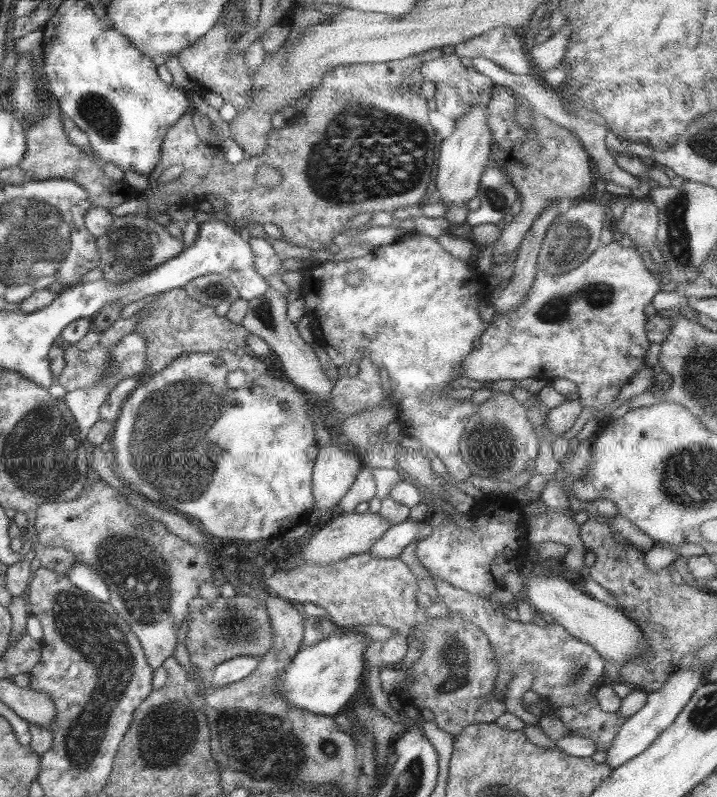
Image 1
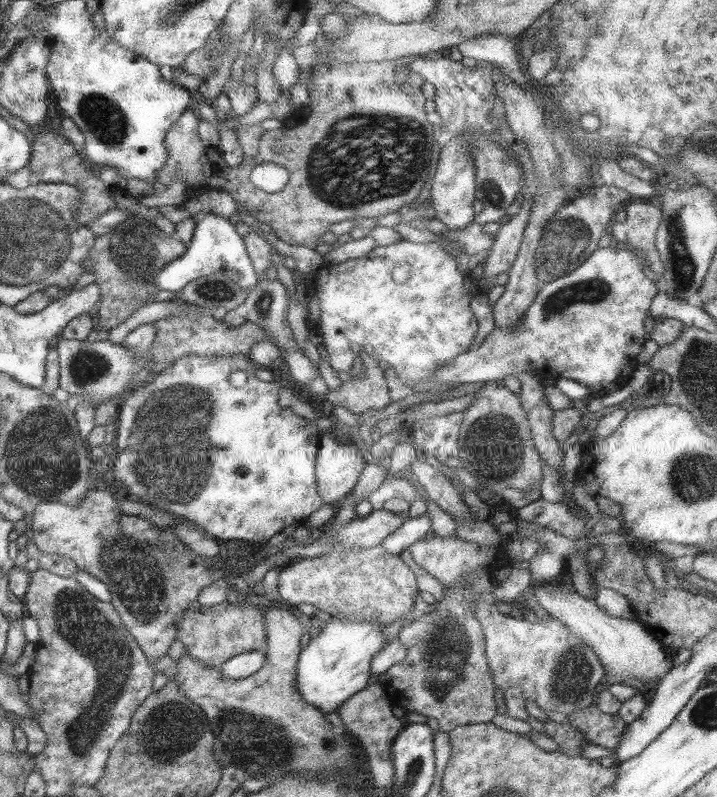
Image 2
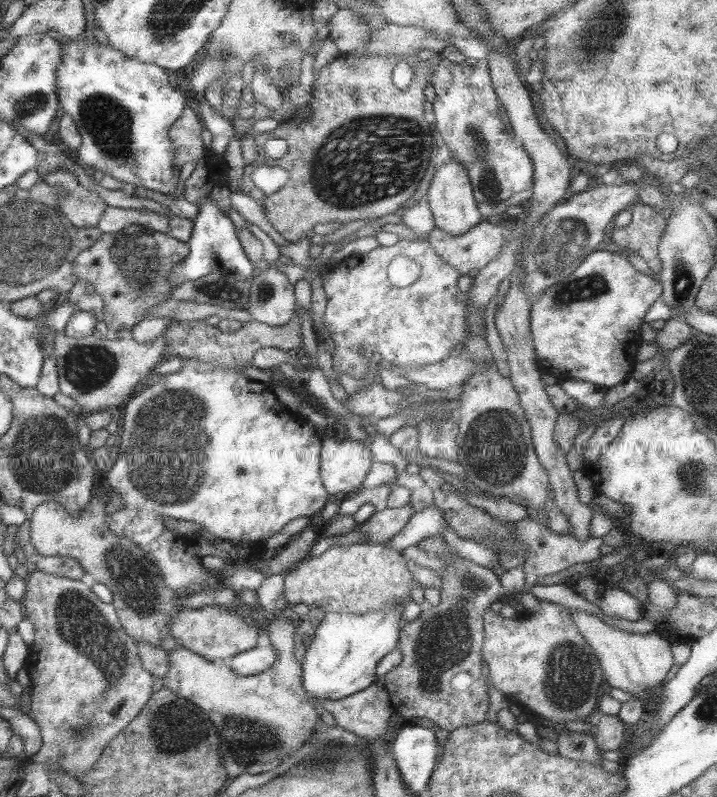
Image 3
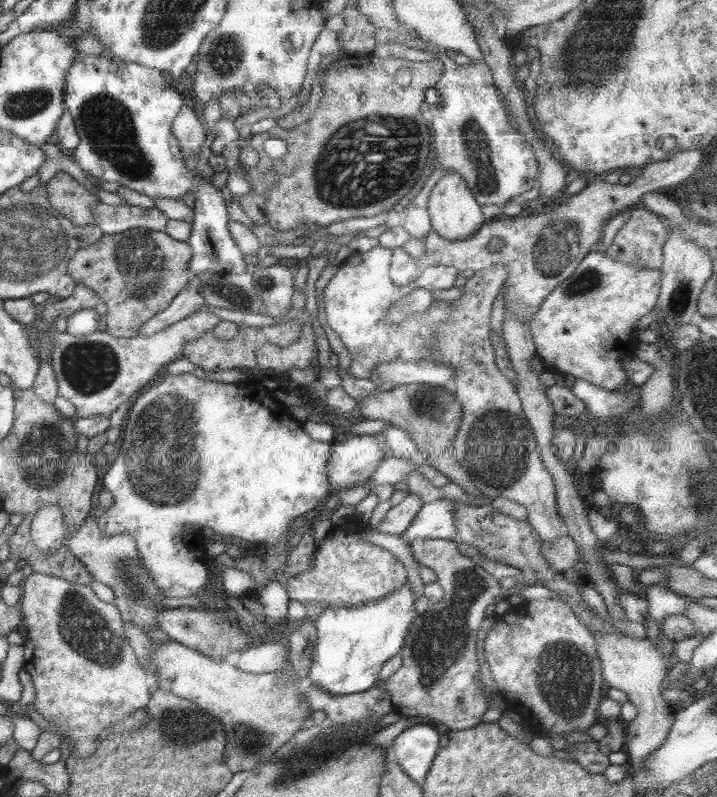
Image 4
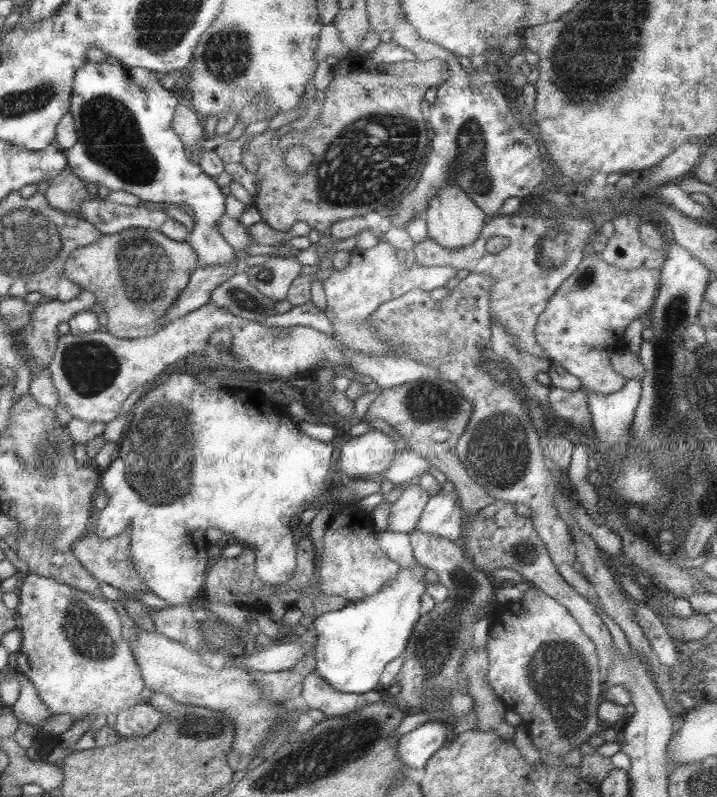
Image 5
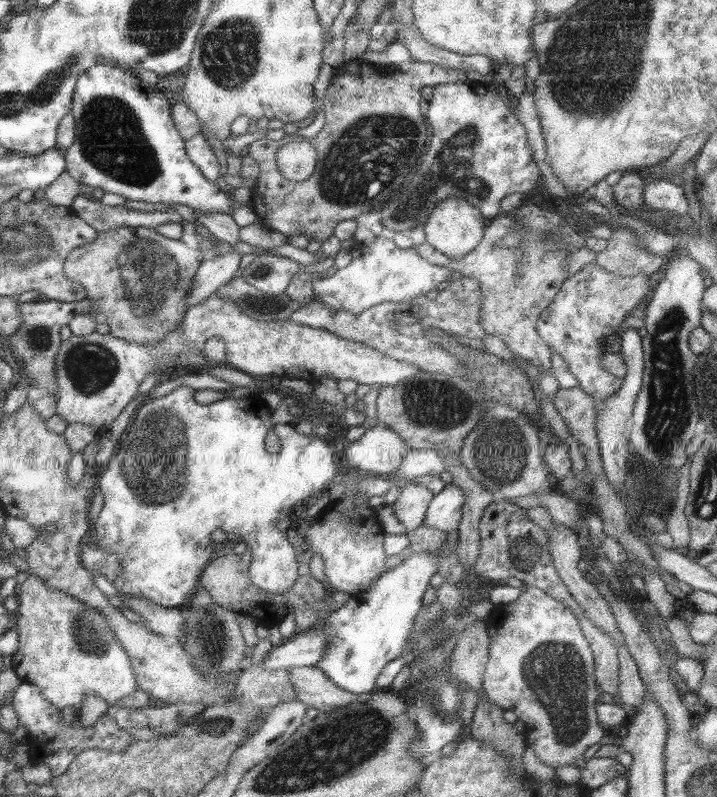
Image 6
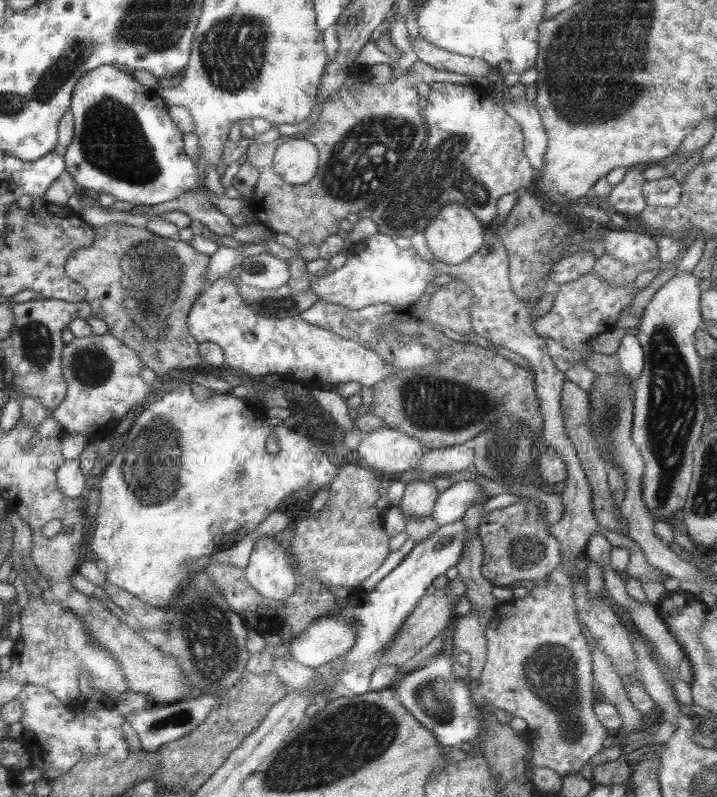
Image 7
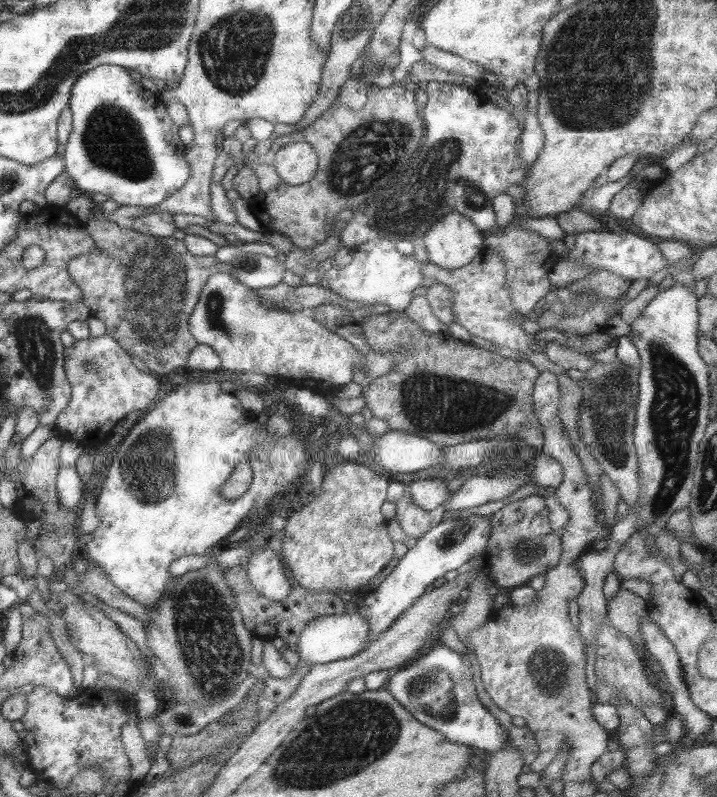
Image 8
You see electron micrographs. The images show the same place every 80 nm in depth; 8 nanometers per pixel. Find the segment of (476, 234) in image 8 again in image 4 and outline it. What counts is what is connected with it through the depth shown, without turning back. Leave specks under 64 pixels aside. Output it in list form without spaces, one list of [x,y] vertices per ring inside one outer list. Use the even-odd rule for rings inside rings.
[[[446,172],[437,179],[429,192],[426,208],[430,231],[451,242],[469,238],[483,223],[488,221],[481,214],[479,205],[475,203],[473,193],[461,177],[454,172]]]

